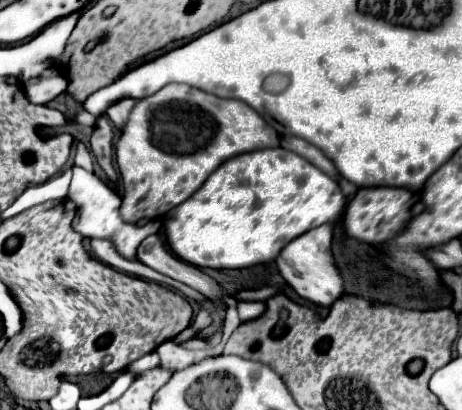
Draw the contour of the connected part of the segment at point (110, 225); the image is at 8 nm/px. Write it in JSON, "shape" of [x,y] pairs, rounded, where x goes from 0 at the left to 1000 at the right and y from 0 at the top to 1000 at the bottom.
{"shape":[[[160,405],[160,429],[152,449],[147,483],[165,498],[165,527],[156,541],[156,556],[173,568],[182,580],[242,580],[255,615],[268,629],[290,634],[294,629],[294,600],[327,571],[344,566],[353,544],[351,537],[323,539],[316,551],[294,551],[294,546],[273,546],[260,527],[262,483],[242,459],[229,454],[208,424],[186,420],[182,410]]]}

